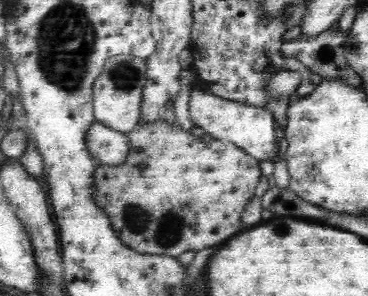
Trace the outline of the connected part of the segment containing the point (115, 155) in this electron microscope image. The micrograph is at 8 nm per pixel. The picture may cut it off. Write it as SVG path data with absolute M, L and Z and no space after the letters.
M92 119L86 127L83 143L86 152L96 163L115 165L127 151L125 133L114 130L104 123Z

